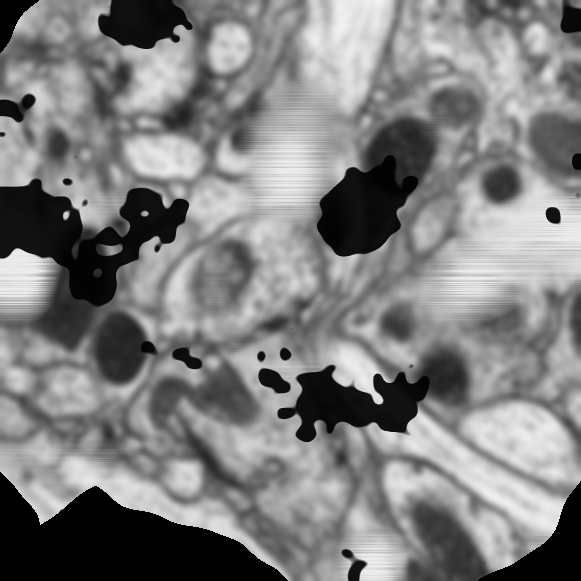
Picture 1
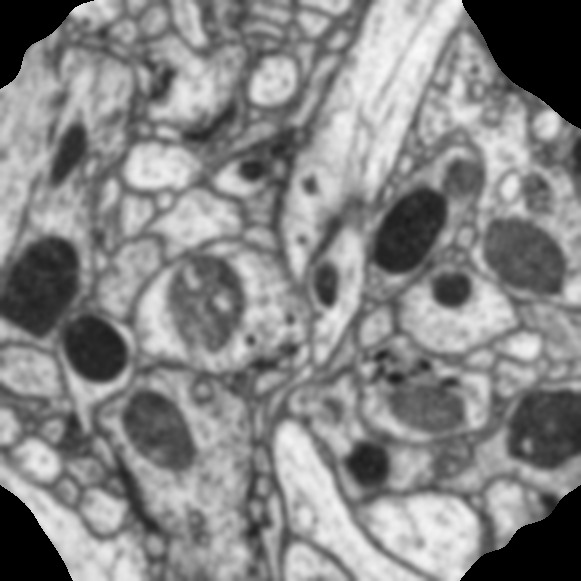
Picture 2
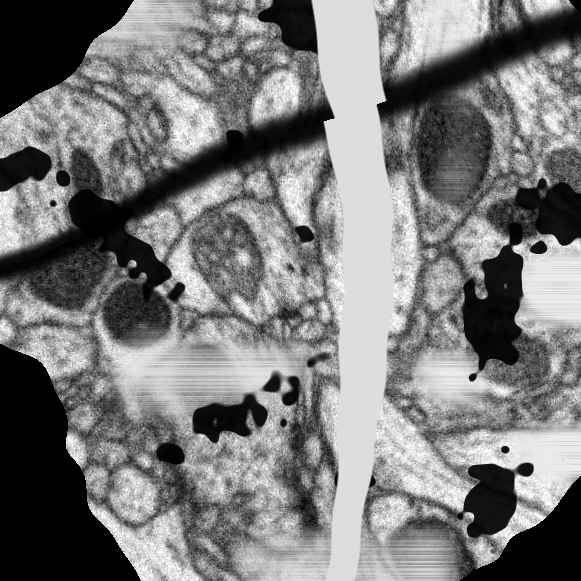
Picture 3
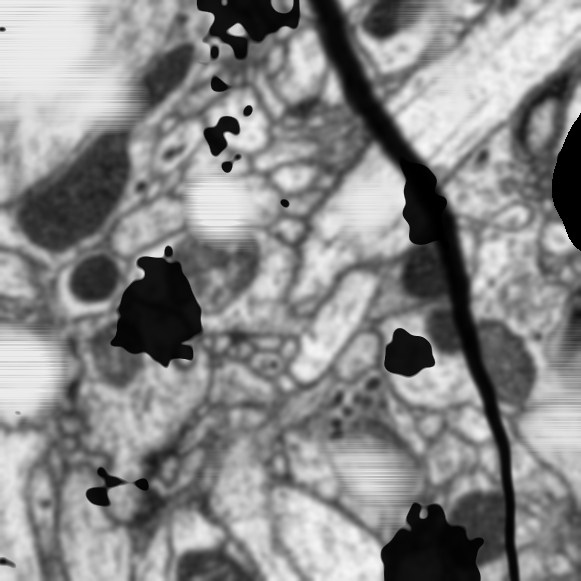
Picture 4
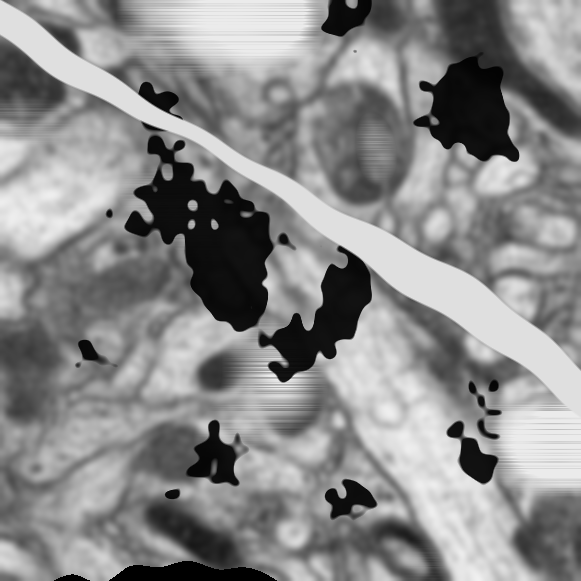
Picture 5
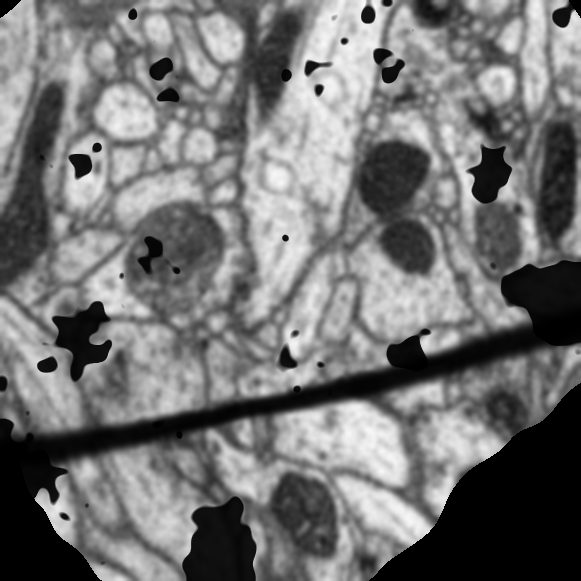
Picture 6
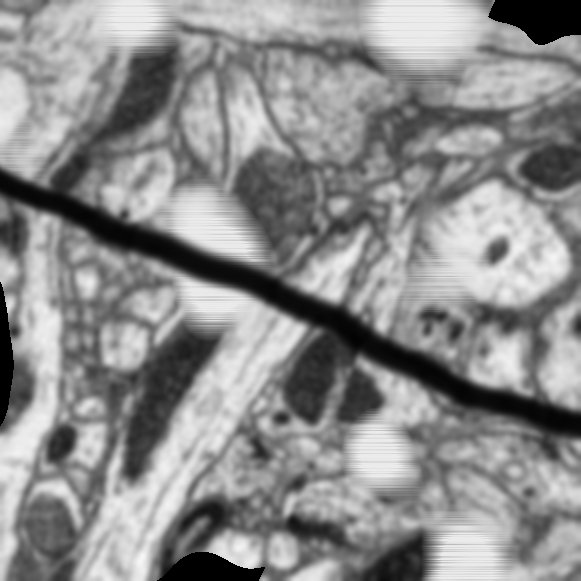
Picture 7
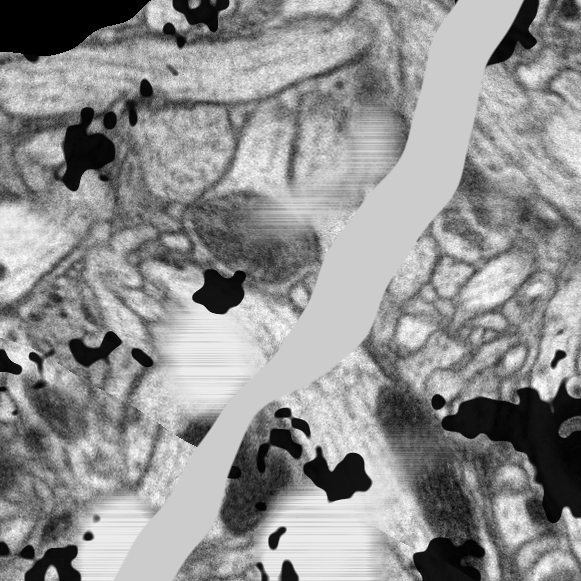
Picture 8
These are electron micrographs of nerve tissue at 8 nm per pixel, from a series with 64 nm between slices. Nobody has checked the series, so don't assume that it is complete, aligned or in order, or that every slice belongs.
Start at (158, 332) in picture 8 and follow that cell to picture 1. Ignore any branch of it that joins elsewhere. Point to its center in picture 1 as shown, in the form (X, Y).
(431, 220)

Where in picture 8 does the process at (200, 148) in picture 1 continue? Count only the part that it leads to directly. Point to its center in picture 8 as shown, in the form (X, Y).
(497, 281)

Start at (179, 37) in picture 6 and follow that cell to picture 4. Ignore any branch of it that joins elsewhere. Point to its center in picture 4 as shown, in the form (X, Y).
(334, 95)

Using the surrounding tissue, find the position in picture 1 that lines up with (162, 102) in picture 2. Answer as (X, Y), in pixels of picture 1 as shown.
(128, 95)

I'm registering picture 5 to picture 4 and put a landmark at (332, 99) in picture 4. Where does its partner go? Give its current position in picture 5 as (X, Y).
(507, 255)

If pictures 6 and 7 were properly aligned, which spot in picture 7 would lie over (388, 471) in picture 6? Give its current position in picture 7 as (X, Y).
(565, 263)

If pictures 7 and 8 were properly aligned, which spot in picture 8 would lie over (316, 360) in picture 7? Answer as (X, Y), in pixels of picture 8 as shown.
(277, 477)

